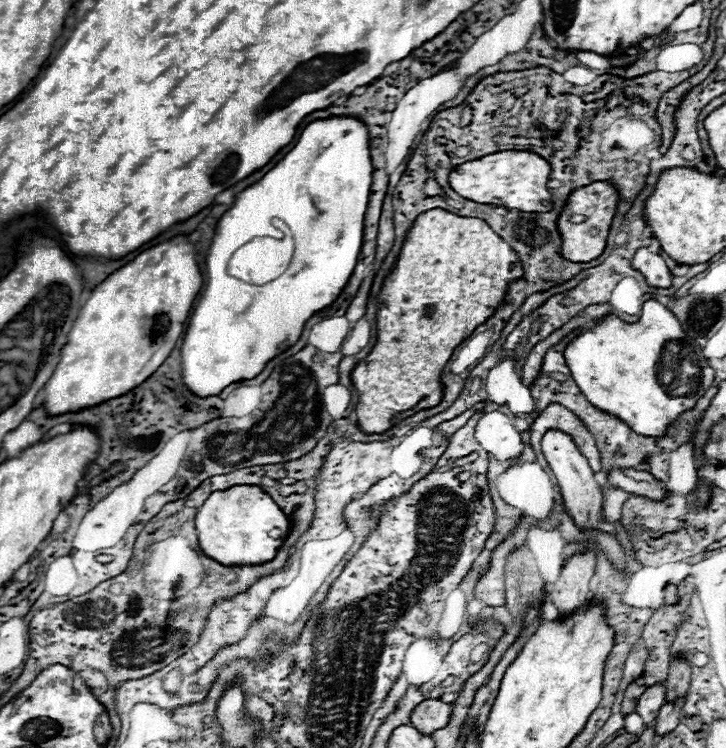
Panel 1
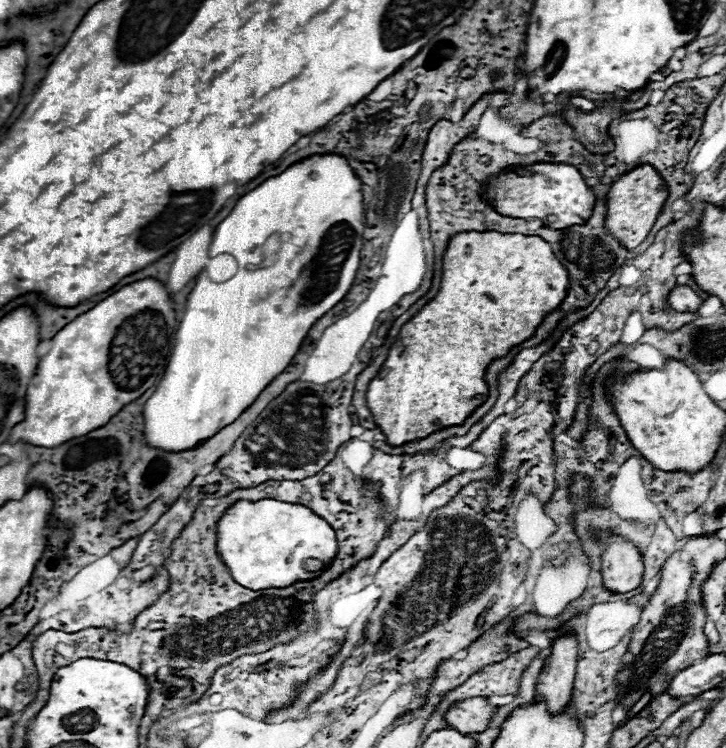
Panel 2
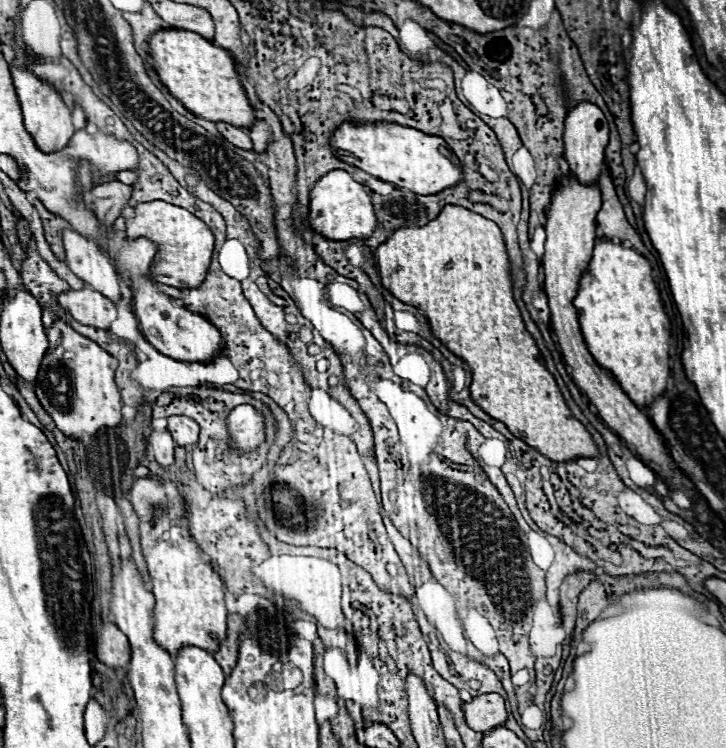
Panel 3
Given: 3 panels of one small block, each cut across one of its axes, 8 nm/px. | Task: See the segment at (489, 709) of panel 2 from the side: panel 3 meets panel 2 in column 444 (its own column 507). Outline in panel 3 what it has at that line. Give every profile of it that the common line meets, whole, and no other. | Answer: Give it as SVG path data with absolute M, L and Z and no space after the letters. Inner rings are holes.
M496 692L476 696L472 702L464 702L462 710L468 726L476 732L490 732L498 726L504 726L508 720L504 698Z

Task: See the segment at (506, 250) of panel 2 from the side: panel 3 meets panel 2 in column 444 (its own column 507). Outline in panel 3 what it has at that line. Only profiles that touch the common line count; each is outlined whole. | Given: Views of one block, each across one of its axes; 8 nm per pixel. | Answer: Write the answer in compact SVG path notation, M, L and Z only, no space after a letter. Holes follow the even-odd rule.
M448 204L442 208L436 220L428 222L422 228L396 230L374 252L374 256L380 270L382 286L388 286L388 290L398 300L416 306L428 318L434 336L442 340L442 344L446 344L456 356L468 362L468 366L472 368L472 400L478 402L486 414L504 422L516 438L524 440L554 462L574 462L578 458L598 456L596 442L592 440L584 424L572 416L554 376L546 370L542 362L540 350L532 334L524 326L520 308L514 302L512 270L504 238L500 228L492 220L474 214L462 206Z

